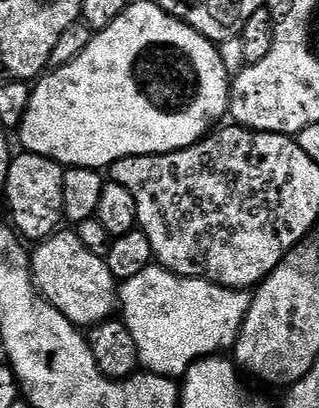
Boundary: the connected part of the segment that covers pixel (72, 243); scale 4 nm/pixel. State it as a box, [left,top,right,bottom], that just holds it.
[30,230,117,329]

